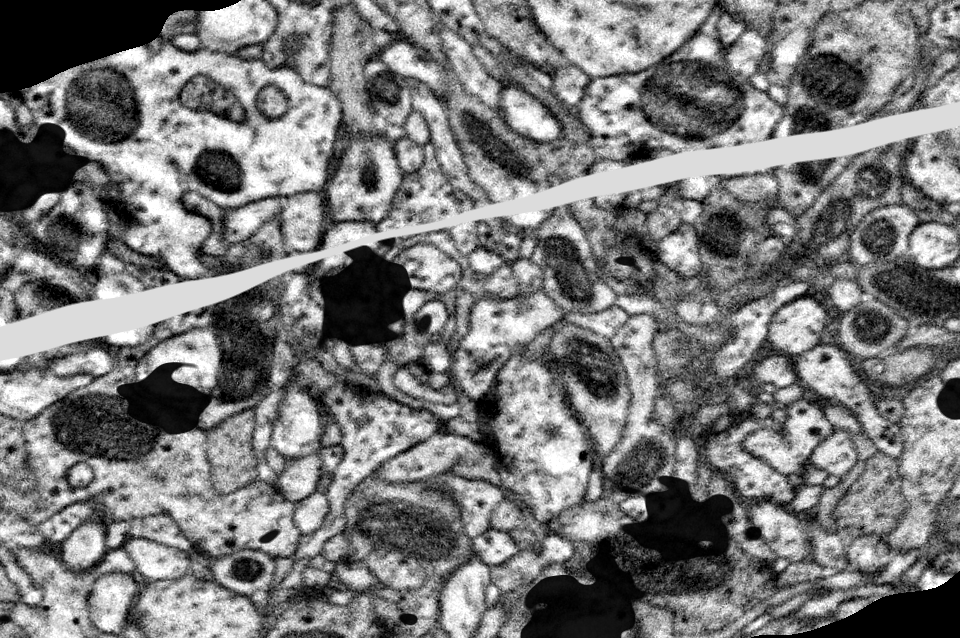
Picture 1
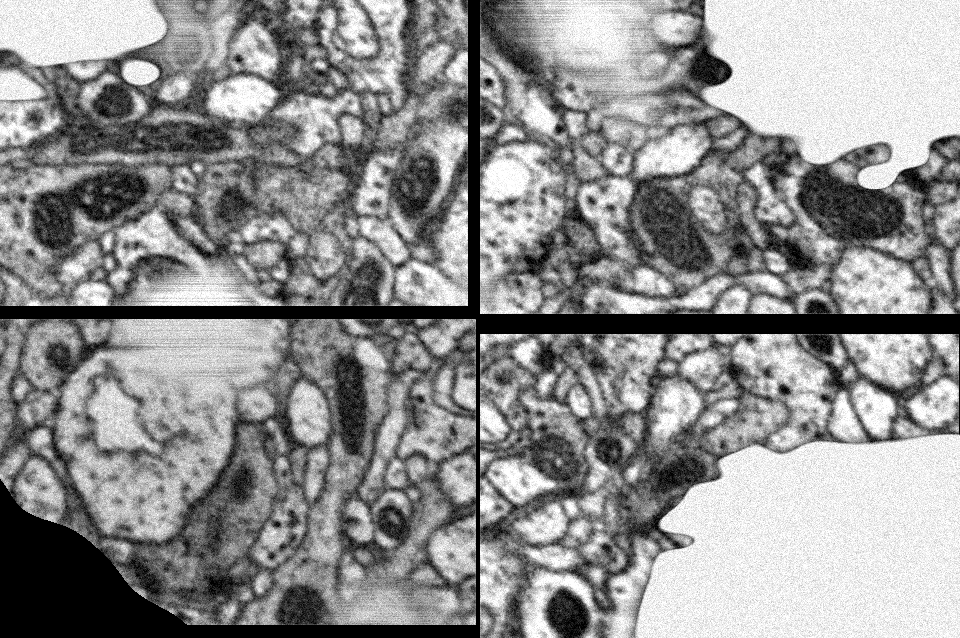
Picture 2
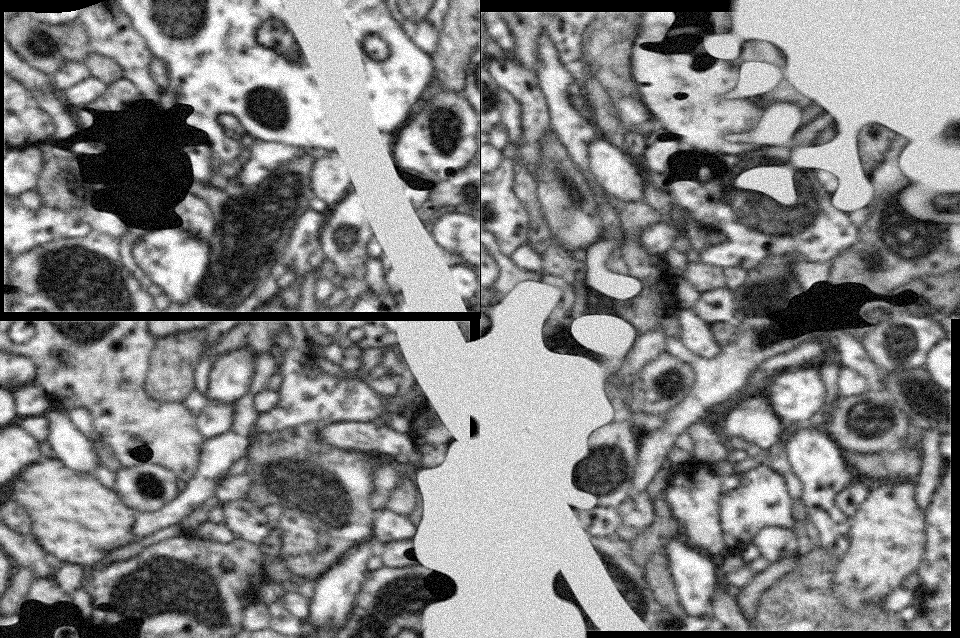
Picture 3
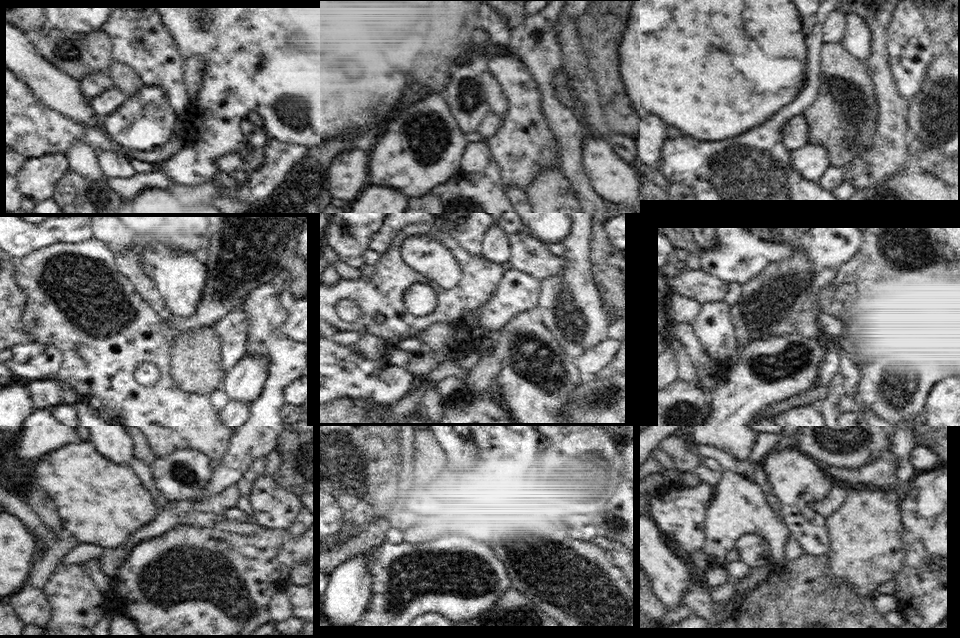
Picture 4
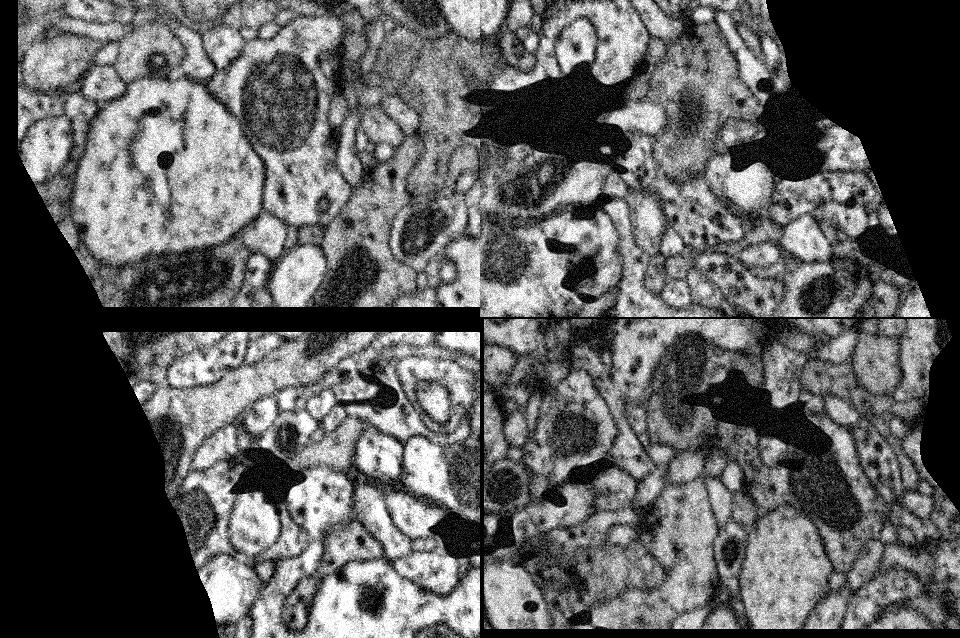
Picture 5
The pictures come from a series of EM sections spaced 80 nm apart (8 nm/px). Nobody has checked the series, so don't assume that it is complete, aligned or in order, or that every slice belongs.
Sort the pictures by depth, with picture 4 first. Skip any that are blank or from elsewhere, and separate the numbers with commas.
4, 3, 1, 2, 5

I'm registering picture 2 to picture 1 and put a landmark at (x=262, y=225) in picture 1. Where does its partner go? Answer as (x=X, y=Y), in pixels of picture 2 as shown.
(x=570, y=548)

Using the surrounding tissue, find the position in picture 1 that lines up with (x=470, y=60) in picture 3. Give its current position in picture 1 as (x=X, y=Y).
(x=367, y=76)

